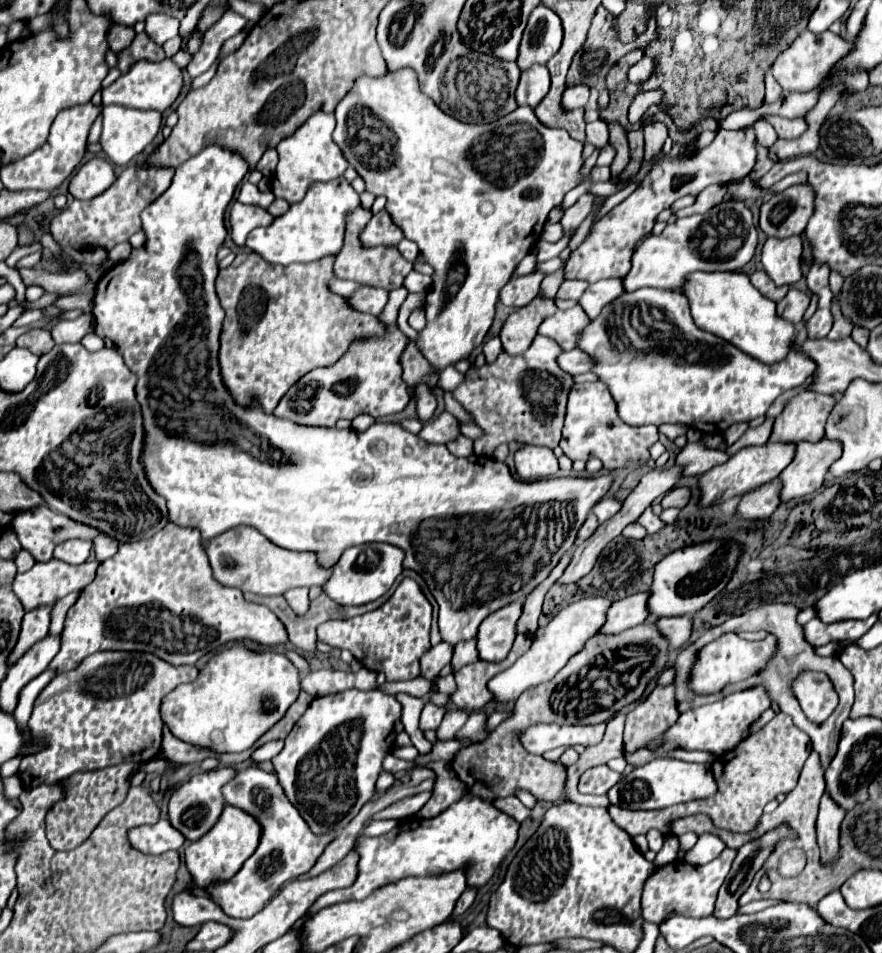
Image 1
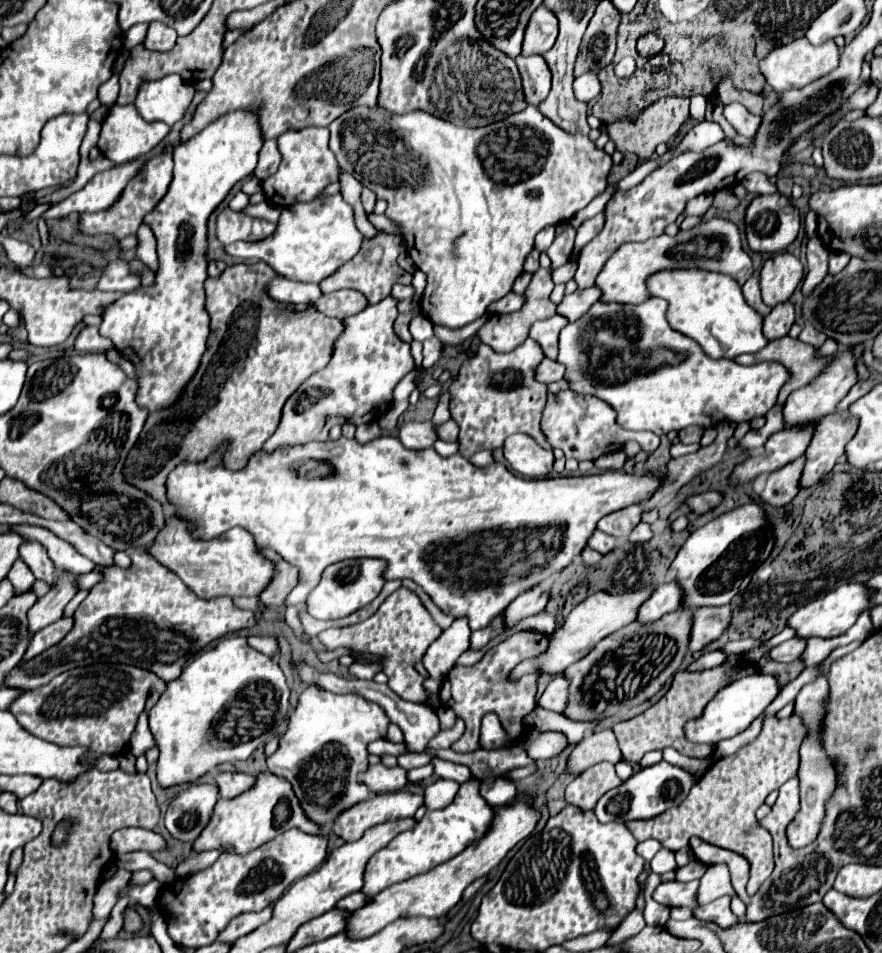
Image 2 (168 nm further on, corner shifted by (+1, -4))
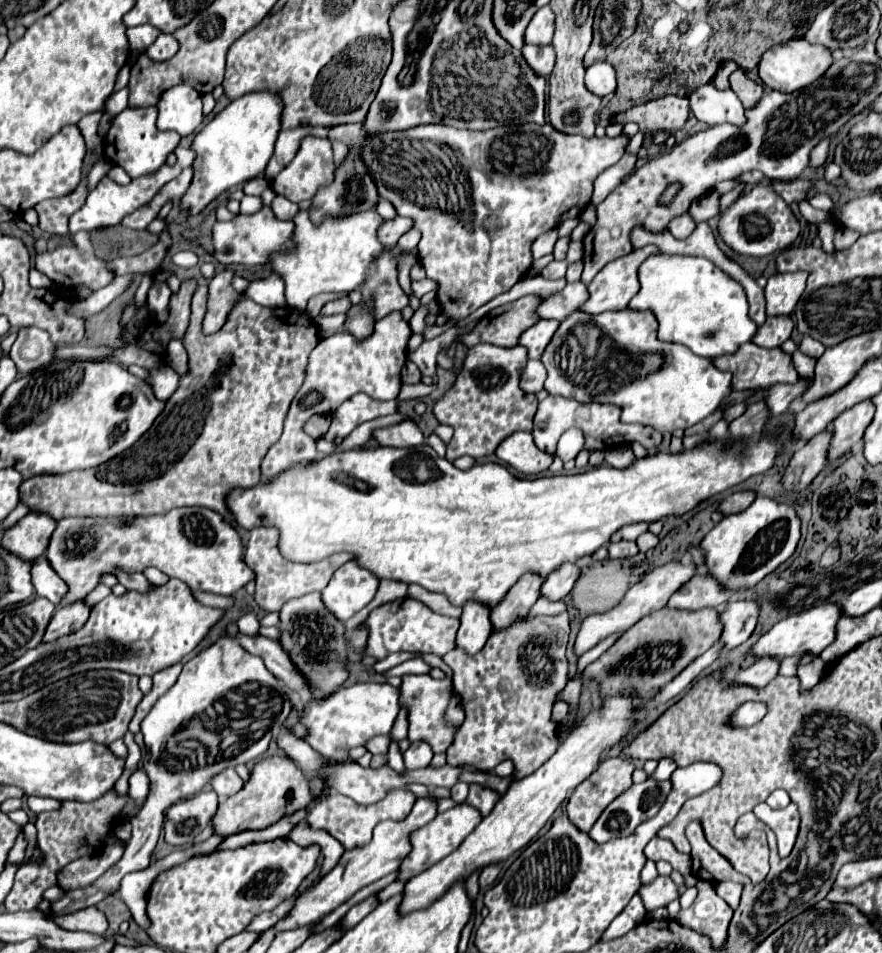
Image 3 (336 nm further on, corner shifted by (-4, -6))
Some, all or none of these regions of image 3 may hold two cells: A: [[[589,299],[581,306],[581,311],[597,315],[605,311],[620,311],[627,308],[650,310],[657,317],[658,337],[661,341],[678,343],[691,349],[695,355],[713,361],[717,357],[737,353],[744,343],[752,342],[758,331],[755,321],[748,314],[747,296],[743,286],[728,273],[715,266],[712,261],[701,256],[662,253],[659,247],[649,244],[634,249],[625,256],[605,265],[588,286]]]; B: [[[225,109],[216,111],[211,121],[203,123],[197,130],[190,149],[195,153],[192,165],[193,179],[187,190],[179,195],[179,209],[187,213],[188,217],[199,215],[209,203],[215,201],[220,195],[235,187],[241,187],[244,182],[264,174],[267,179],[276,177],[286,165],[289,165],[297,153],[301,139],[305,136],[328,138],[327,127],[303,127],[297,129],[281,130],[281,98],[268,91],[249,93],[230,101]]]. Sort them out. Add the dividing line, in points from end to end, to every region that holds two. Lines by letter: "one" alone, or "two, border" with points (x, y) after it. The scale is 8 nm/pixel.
A: two, border (661, 251), (652, 253), (638, 267), (637, 278), (640, 285), (630, 299), (629, 307)
B: two, border (280, 129), (273, 143), (273, 152), (263, 171), (264, 173)

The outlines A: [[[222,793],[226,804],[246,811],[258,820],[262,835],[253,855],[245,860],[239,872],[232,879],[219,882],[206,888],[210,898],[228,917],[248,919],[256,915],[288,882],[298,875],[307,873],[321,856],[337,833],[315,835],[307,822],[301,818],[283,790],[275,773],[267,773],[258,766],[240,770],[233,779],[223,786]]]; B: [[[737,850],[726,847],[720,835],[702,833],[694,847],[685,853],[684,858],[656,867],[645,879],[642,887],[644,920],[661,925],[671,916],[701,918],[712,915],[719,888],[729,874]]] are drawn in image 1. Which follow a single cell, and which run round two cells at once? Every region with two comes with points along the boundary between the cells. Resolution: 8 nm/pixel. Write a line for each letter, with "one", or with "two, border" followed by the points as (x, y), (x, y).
A: one
B: two, border (726, 848), (705, 864), (692, 864), (683, 858)

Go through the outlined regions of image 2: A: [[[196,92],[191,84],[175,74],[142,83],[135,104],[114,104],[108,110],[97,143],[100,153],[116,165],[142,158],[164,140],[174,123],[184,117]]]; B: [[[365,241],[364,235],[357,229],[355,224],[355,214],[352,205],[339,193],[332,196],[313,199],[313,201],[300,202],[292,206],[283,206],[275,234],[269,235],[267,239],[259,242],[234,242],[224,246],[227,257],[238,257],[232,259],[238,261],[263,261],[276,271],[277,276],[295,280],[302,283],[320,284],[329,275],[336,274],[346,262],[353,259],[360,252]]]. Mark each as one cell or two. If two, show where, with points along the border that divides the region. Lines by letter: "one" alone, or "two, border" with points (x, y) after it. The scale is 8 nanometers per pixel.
A: two, border (135, 104), (137, 111), (144, 119), (149, 121), (159, 120), (170, 126)
B: one

